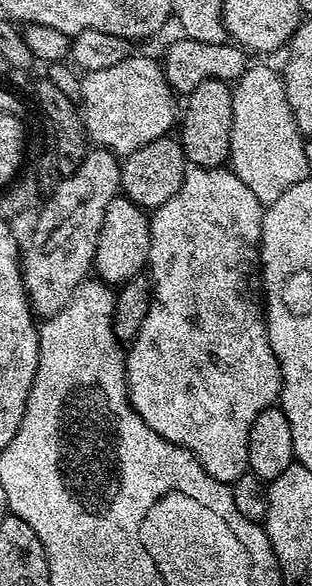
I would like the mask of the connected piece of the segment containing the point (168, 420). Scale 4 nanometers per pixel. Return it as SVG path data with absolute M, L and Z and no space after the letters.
M192 166L184 173L182 188L166 204L162 204L151 215L152 247L150 248L150 281L152 283L152 303L150 312L146 312L146 320L142 320L142 328L136 333L126 350L128 363L128 398L132 407L166 440L186 448L202 466L219 482L233 484L243 474L249 473L248 441L250 440L250 424L258 420L258 412L268 406L277 405L280 397L280 365L274 356L274 348L270 348L268 324L266 321L266 303L262 297L262 267L260 264L260 237L262 236L262 220L265 207L238 180L238 176L228 168L207 170L201 166Z

